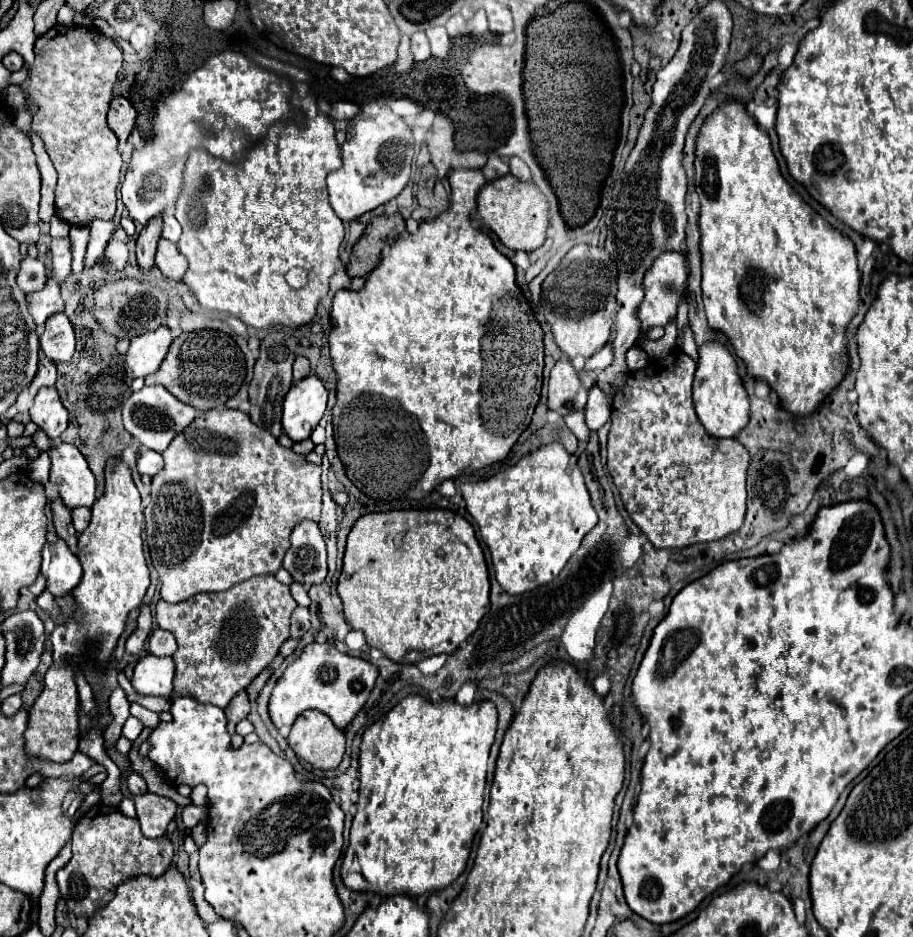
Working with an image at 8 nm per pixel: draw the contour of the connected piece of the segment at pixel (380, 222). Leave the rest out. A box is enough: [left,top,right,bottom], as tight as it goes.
[347,213,405,277]

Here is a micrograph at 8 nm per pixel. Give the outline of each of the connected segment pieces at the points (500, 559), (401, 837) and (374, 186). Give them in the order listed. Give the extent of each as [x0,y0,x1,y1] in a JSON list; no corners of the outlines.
[[461,443,597,595],[341,695,497,897],[327,101,413,221]]

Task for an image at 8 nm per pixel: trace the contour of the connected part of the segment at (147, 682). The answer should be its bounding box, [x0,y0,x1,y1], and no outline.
[131,655,175,697]

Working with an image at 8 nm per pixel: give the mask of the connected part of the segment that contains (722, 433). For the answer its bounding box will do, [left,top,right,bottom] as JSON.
[693,343,749,437]

